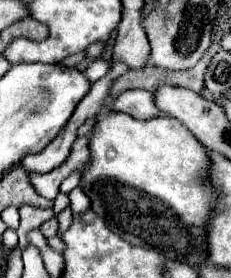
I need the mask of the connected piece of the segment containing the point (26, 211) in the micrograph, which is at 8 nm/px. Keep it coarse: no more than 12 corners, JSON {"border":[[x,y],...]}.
{"border":[[20,206],[20,248],[28,232],[54,216],[52,208]]}

